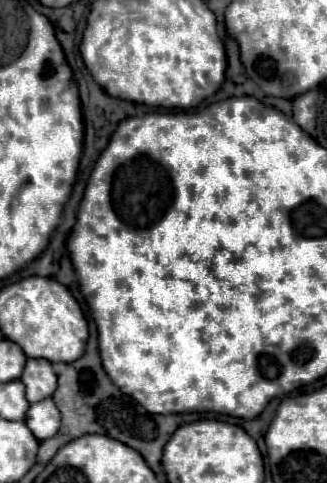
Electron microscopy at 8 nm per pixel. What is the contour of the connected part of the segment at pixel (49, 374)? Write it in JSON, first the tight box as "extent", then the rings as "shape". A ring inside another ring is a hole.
{"extent":[21,358,57,404],"shape":[[[37,358],[37,360],[27,360],[27,366],[23,370],[23,376],[21,376],[25,388],[27,388],[27,400],[31,404],[43,400],[43,398],[49,398],[55,388],[57,388],[57,376],[51,368],[51,362],[49,360],[43,360],[43,358]]]}

